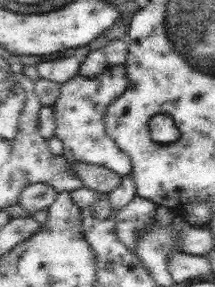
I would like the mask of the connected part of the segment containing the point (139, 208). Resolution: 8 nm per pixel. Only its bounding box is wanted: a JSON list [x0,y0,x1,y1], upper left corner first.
[116,196,158,251]

